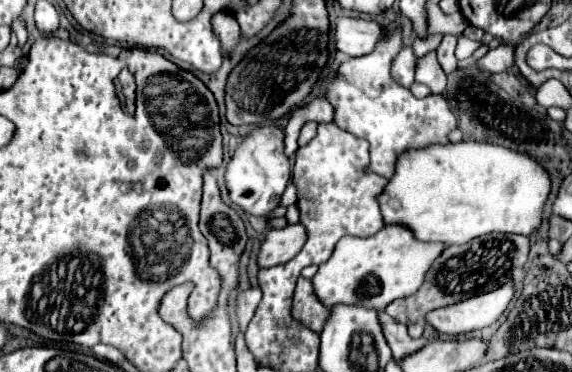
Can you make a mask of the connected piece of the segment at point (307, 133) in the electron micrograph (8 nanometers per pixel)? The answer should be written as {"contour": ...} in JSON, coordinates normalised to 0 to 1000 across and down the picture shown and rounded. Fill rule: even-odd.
{"contour":[[[551,325],[533,331],[533,336],[530,336],[530,347],[526,347],[526,363],[523,363],[523,395],[537,390],[537,384],[551,368],[551,358],[554,358],[554,331],[551,331]]]}

